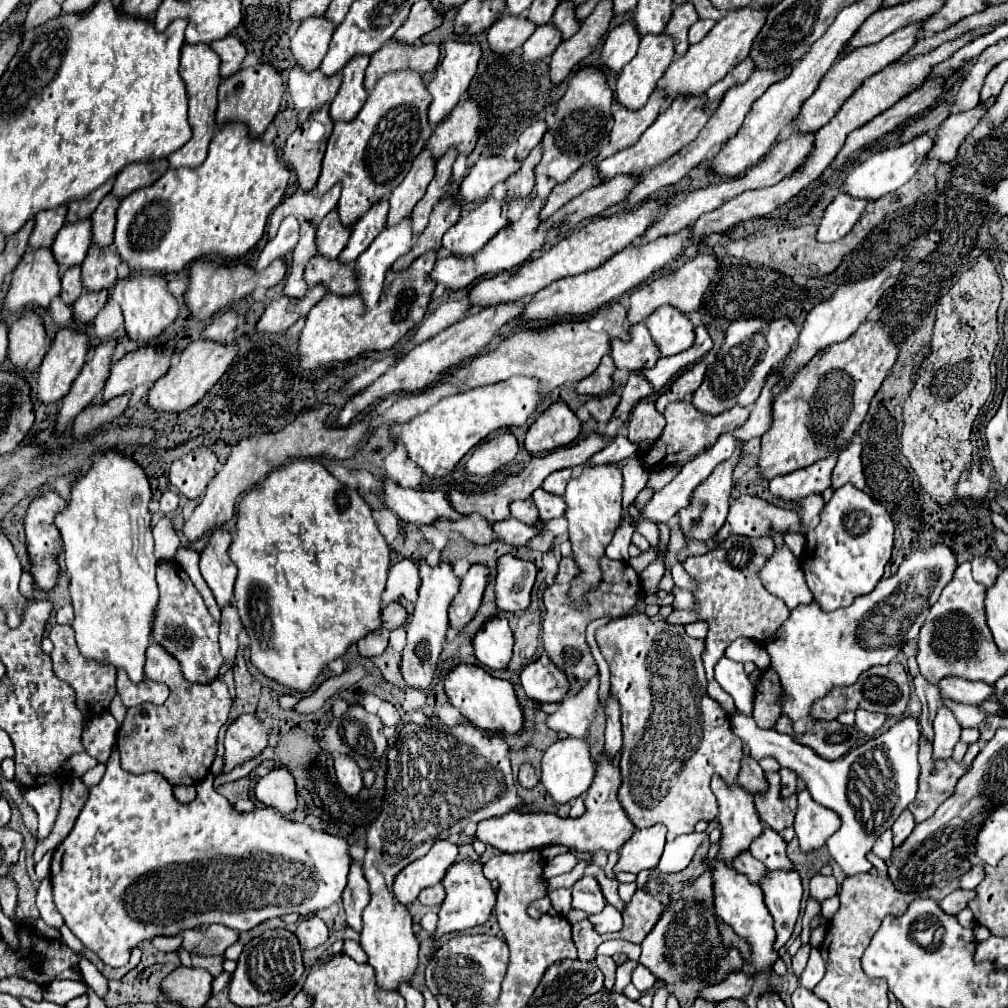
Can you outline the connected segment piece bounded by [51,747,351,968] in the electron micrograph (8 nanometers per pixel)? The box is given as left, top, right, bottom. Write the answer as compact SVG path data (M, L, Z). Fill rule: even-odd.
M114 747L109 760L107 760L107 772L105 772L103 780L91 788L87 804L83 806L73 830L69 832L67 840L61 846L57 846L57 850L53 852L51 882L53 882L55 906L57 906L59 914L63 916L65 924L69 926L69 930L83 942L85 948L95 952L101 962L105 962L111 968L121 968L123 964L129 962L129 954L131 954L133 946L139 946L143 940L151 940L155 936L173 936L173 934L181 934L183 930L193 930L193 928L209 926L215 922L225 924L227 928L233 928L237 932L247 932L247 930L259 926L261 922L265 922L269 918L283 916L283 914L291 914L291 912L295 912L299 916L315 914L317 910L327 908L327 906L341 900L341 894L347 884L349 864L351 864L349 844L337 836L311 830L309 826L299 824L299 822L291 822L291 820L283 818L273 808L257 808L253 812L237 814L233 810L233 806L221 794L217 794L217 790L213 788L211 774L203 782L199 782L197 798L189 804L181 804L173 798L173 786L161 774L147 772L147 774L135 776L135 774L125 772L119 766L119 751Z

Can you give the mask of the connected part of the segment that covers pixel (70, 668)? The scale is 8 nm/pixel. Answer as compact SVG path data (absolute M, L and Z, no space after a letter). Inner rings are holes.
M55 624L49 632L49 638L53 642L53 652L51 652L51 660L53 660L53 672L55 676L59 676L61 680L65 680L77 694L77 708L81 708L81 712L87 718L93 718L97 714L103 714L109 710L109 704L115 696L115 668L109 668L109 664L97 664L97 660L85 660L85 656L81 656L77 644L75 644L75 636L73 636L73 628L71 626L59 626Z

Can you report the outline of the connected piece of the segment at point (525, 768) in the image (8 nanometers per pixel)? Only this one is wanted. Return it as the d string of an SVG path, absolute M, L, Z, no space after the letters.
M521 764L519 774L517 774L517 782L519 782L523 788L535 788L537 782L539 782L539 776L535 774L535 770L533 770L531 764Z

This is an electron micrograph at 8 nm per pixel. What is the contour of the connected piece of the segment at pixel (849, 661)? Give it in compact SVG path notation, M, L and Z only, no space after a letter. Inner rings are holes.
M937 544L929 550L917 550L893 576L879 580L873 592L859 596L847 608L825 612L813 600L791 610L789 620L765 640L765 648L783 686L783 714L793 720L797 734L815 724L809 716L815 700L835 686L853 684L869 666L889 664L907 640L919 636L929 608L939 600L945 584L953 580L955 568L955 554L945 544Z

